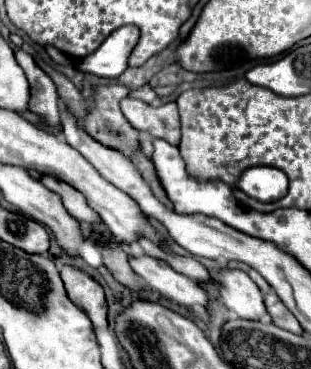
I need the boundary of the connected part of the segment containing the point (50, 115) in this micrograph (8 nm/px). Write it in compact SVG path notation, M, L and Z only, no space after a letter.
M16 51L16 61L24 69L26 79L30 83L30 101L28 109L42 117L46 127L60 125L60 111L58 111L58 93L52 79L34 63L34 59L26 51Z

